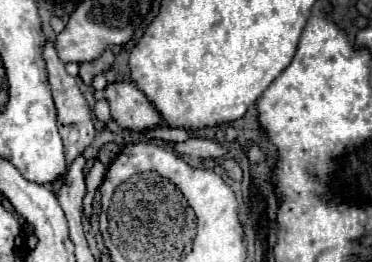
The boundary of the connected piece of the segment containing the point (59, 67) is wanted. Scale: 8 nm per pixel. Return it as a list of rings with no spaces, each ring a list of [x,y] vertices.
[[[46,41],[46,45],[44,45],[44,61],[48,65],[48,81],[50,81],[54,103],[56,103],[56,109],[58,109],[58,129],[60,129],[60,135],[62,135],[62,141],[64,141],[66,159],[68,159],[68,163],[72,163],[74,157],[80,155],[94,141],[96,131],[94,131],[94,125],[92,125],[92,111],[90,111],[82,91],[78,89],[76,79],[66,73],[64,63],[56,55],[52,41]]]

